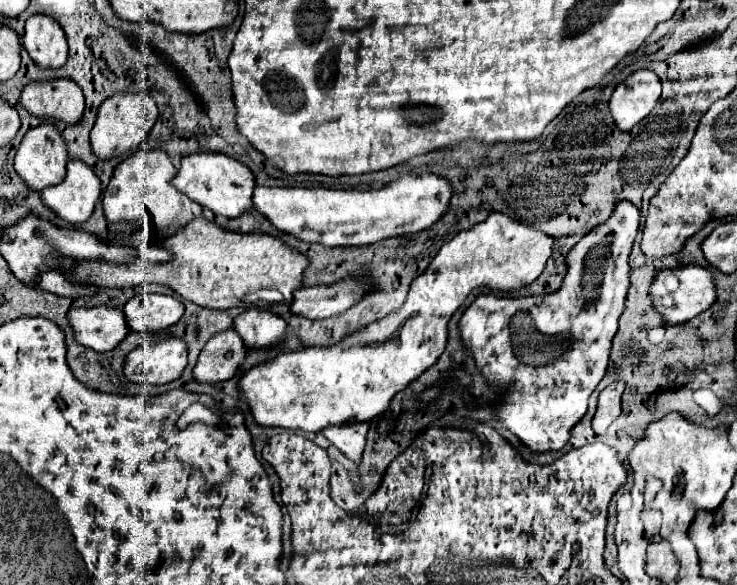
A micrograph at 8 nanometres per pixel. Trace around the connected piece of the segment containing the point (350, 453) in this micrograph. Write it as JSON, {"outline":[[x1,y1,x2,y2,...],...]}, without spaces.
{"outline":[[351,422,351,424,343,424,343,426,329,426,323,430,323,434,349,460,361,462,361,454,365,448,365,438,367,438,369,428,371,428,369,422]]}

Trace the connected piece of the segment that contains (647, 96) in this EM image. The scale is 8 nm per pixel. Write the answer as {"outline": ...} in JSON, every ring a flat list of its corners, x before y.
{"outline":[[637,70,613,90,609,100,611,116,619,130,631,130,639,124,657,104,661,96,661,80,651,70]]}

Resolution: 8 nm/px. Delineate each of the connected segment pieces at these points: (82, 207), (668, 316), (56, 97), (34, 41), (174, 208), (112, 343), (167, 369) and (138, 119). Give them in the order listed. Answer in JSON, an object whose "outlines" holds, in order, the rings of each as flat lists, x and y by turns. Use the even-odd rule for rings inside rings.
{"outlines":[[[81,160,67,162,67,176,61,184,41,190,43,202,71,224,85,222,101,196,101,180]],[[683,266,677,270,659,270,651,284,651,300,669,324,685,324,717,302,717,286,713,272,701,266]],[[65,78,29,82,23,86,19,100,33,116,55,118,69,124,79,122,85,110,81,88]],[[31,16,25,22,23,44,29,56,43,68,59,68,67,62,67,36,51,16]],[[137,150,133,156,121,160,115,166,115,172,103,192,103,210,109,222,133,222,133,216,141,216,141,212,149,212,153,224,157,228,165,228,173,222,173,218,181,212,181,192,171,184,177,168,171,158,163,150],[135,196,141,196,135,202]],[[109,306,71,310,69,322,75,330,77,342,95,352,113,350,129,332,123,310]],[[179,338,139,346,125,358,125,376,137,384,167,384,181,376,187,366,187,346]],[[117,92,117,94,105,98,105,102,101,102,95,126,91,130,91,148,93,148,95,156,115,158,115,156,125,154,127,150,139,146,143,142,143,138,153,130,157,116,159,116,159,110,157,110,155,98,145,92,139,92,139,94]]]}

